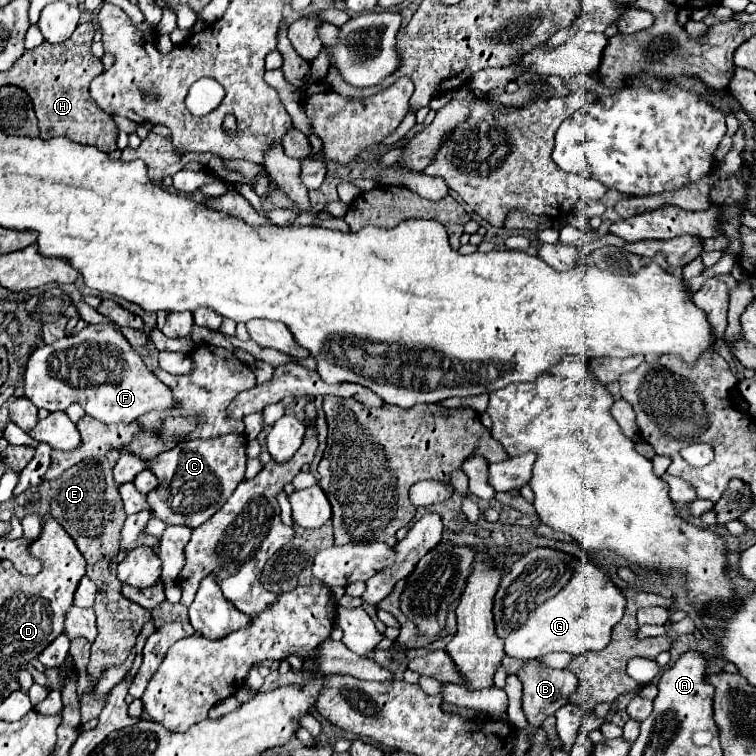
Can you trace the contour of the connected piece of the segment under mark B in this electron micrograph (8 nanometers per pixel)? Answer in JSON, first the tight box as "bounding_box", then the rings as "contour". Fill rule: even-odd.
{"bounding_box":[517,659,579,727],"contour":[[[541,659],[525,661],[517,677],[523,683],[523,711],[533,727],[541,725],[549,715],[555,715],[555,711],[561,709],[565,703],[571,703],[571,697],[577,693],[579,687],[579,679],[569,669],[551,669]]]}

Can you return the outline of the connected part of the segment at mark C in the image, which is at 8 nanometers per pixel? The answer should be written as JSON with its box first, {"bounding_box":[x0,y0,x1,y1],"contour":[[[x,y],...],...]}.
{"bounding_box":[147,433,245,529],"contour":[[[231,433],[217,439],[183,441],[153,457],[147,465],[149,471],[159,479],[159,485],[147,493],[151,515],[167,525],[185,525],[189,529],[205,523],[245,479],[245,447],[245,435]]]}

